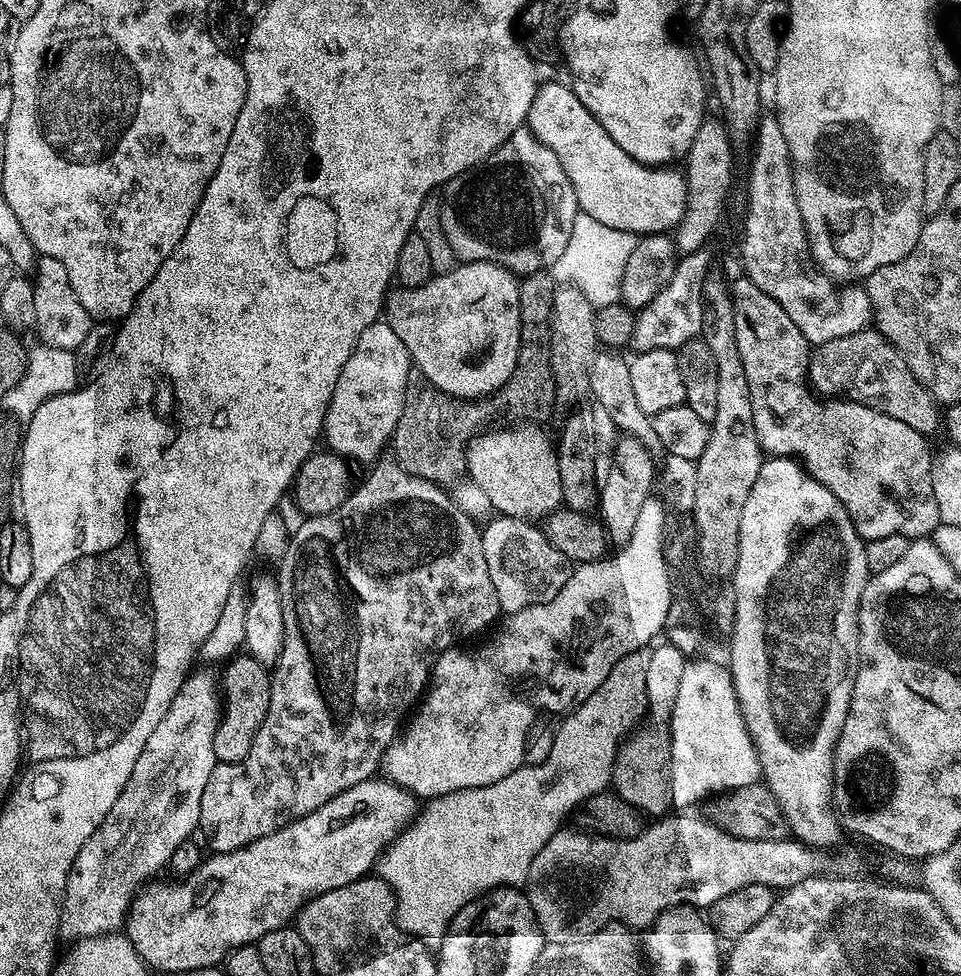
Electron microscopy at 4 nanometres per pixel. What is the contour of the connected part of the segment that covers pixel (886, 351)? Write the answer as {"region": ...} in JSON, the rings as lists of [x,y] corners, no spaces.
{"region":[[[878,331],[855,332],[846,338],[834,338],[825,344],[815,345],[810,352],[806,380],[809,385],[816,384],[821,397],[843,398],[865,404],[882,414],[890,414],[890,418],[898,418],[898,422],[906,422],[910,430],[918,430],[918,434],[922,434],[925,438],[931,437],[931,432],[941,431],[942,408],[936,397],[912,373],[910,366],[906,366],[900,351]]]}

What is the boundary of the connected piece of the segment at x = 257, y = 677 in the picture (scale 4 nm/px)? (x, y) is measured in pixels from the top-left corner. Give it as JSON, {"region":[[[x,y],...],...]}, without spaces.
{"region":[[[237,654],[231,657],[223,665],[223,668],[224,673],[221,674],[220,680],[218,676],[218,696],[222,701],[222,711],[214,730],[214,754],[219,763],[233,764],[234,762],[242,762],[242,758],[246,758],[246,754],[250,754],[250,746],[254,742],[262,722],[268,717],[272,678],[269,669],[265,665],[259,664],[250,654]]]}

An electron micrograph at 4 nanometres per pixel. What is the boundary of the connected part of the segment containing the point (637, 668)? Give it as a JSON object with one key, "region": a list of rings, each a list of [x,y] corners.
{"region":[[[651,647],[639,648],[630,654],[626,654],[626,658],[622,658],[616,663],[614,670],[610,670],[610,674],[606,674],[606,682],[602,682],[602,686],[598,686],[598,690],[594,690],[594,694],[590,694],[590,698],[586,698],[586,702],[576,705],[571,712],[567,713],[567,715],[559,721],[556,735],[552,738],[550,754],[546,754],[546,758],[541,764],[528,764],[524,768],[519,768],[514,774],[506,774],[506,778],[502,778],[490,786],[478,786],[477,788],[458,790],[457,792],[451,792],[445,796],[438,796],[427,801],[428,809],[426,809],[425,812],[423,809],[423,812],[416,818],[415,822],[410,824],[408,828],[401,833],[399,839],[388,848],[388,851],[385,852],[378,861],[378,875],[381,880],[385,880],[385,882],[391,886],[392,893],[396,896],[396,918],[404,931],[409,932],[412,936],[419,936],[420,941],[423,942],[427,948],[433,950],[439,949],[441,942],[444,940],[444,935],[448,933],[449,928],[452,926],[452,919],[458,915],[460,909],[471,904],[476,897],[484,895],[485,892],[491,892],[493,888],[520,886],[527,881],[528,871],[534,862],[534,858],[538,854],[538,850],[542,850],[542,846],[546,846],[546,842],[552,835],[561,831],[563,824],[560,823],[562,823],[575,808],[577,811],[590,797],[605,791],[605,789],[611,785],[612,768],[616,765],[616,755],[620,753],[626,737],[633,731],[631,728],[643,718],[644,711],[649,711],[650,708],[648,694],[646,692],[646,666],[650,666],[651,653]]]}

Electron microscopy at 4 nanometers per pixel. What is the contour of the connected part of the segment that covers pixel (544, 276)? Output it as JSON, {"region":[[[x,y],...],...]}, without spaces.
{"region":[[[548,270],[529,272],[520,280],[520,353],[514,374],[505,382],[499,394],[483,402],[465,403],[457,400],[455,396],[439,392],[421,372],[413,370],[406,378],[406,398],[402,402],[402,414],[390,441],[390,452],[410,475],[429,480],[431,484],[449,486],[448,484],[454,483],[460,475],[463,477],[467,473],[469,445],[488,428],[487,424],[494,423],[499,416],[504,416],[507,412],[509,418],[514,420],[512,422],[534,422],[530,420],[551,418],[552,407],[558,404],[550,362],[550,318],[557,285],[553,273]]]}

